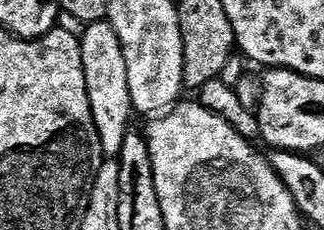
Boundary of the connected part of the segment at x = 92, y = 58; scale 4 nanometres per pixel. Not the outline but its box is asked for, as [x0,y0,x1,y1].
[80,22,134,157]

